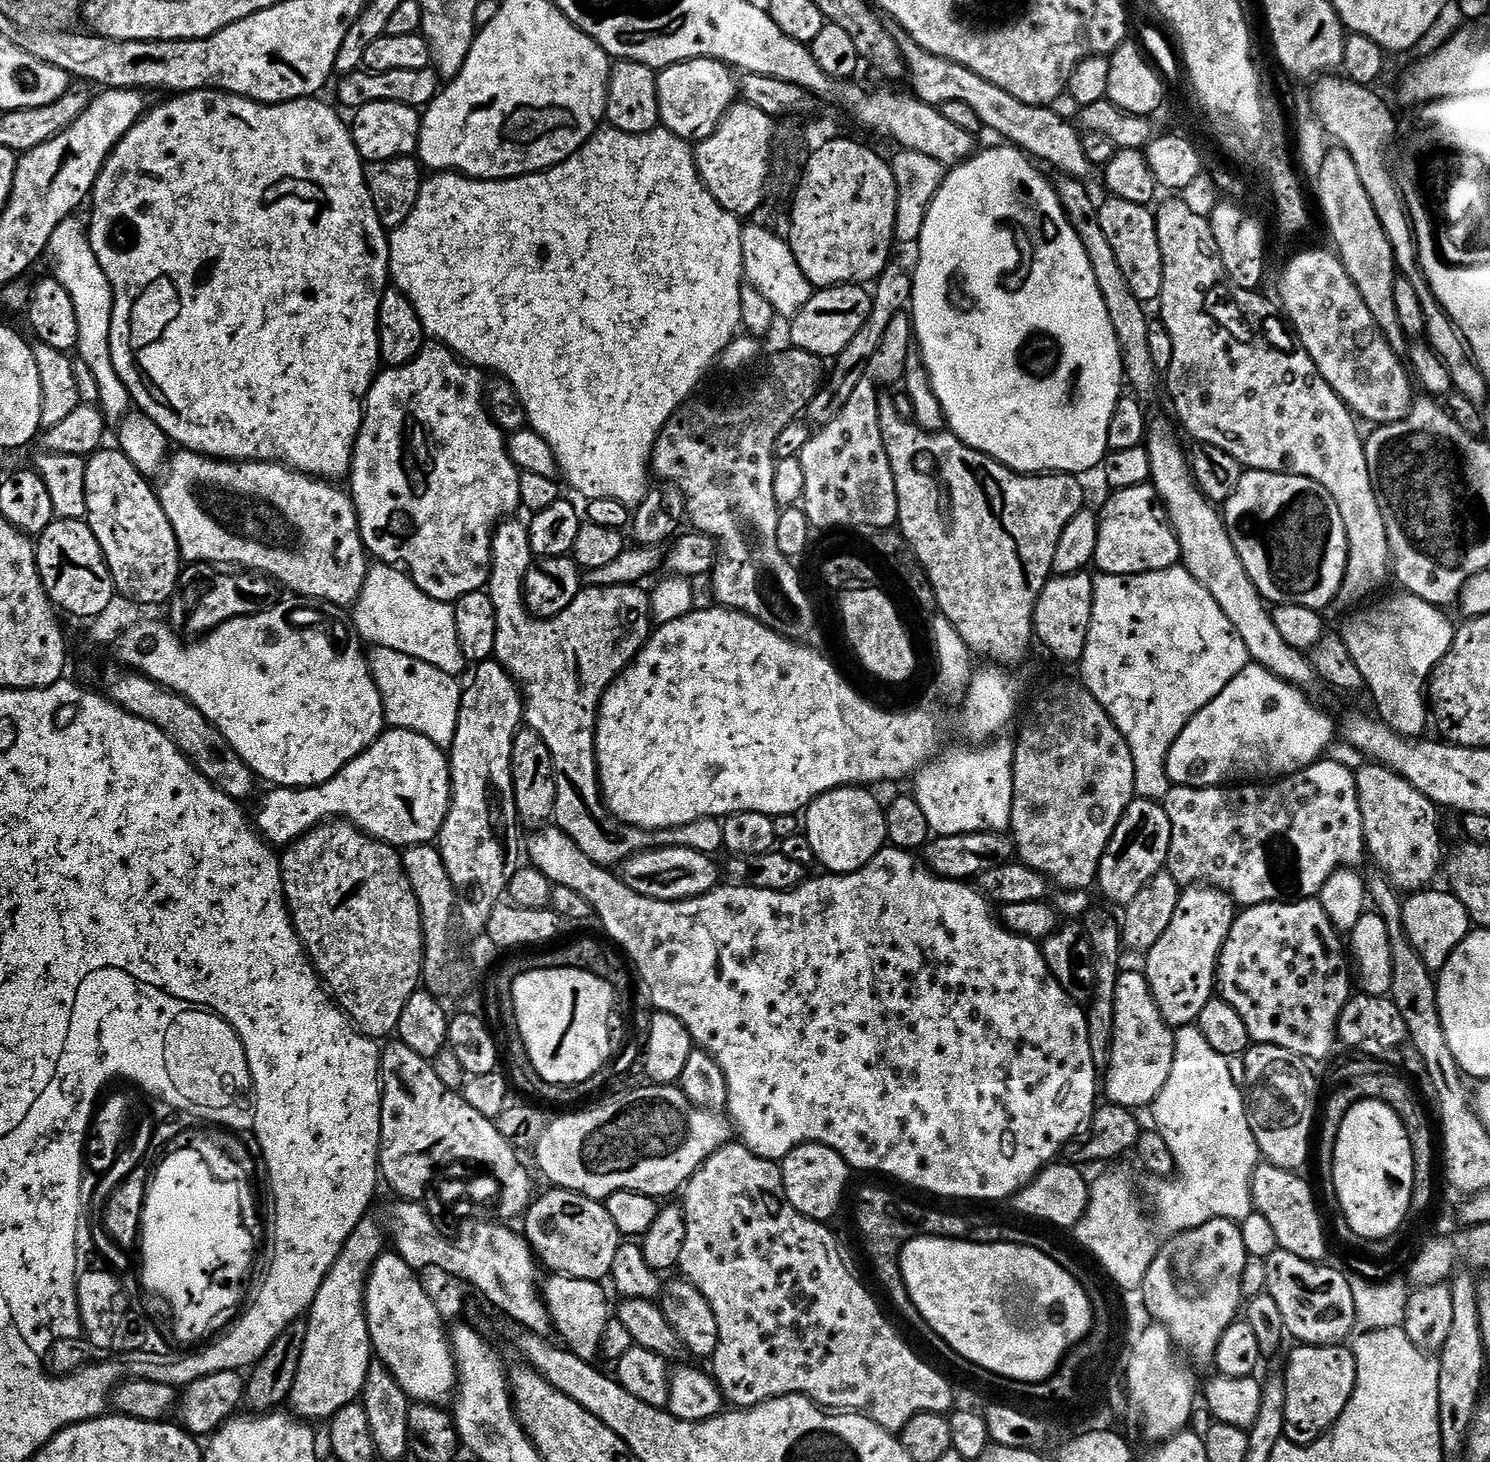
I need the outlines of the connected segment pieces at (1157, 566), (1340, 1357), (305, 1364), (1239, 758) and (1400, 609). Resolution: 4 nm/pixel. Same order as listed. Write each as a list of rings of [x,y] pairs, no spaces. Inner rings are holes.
[[[1151,483],[1121,488],[1111,493],[1100,516],[1100,534],[1095,567],[1115,576],[1133,576],[1175,568],[1181,563],[1180,540],[1176,536],[1168,510]]]
[[[1334,1344],[1296,1346],[1284,1376],[1286,1426],[1284,1439],[1295,1444],[1313,1444],[1336,1423],[1356,1389],[1356,1359],[1351,1347]]]
[[[372,1218],[360,1220],[354,1234],[350,1234],[350,1238],[342,1246],[334,1266],[326,1274],[326,1278],[314,1298],[310,1315],[307,1317],[308,1333],[302,1350],[302,1362],[298,1362],[298,1378],[294,1378],[294,1386],[290,1397],[290,1405],[292,1404],[293,1408],[291,1411],[305,1421],[327,1421],[335,1412],[342,1410],[342,1406],[357,1403],[361,1399],[366,1374],[374,1359],[374,1349],[372,1339],[368,1333],[368,1313],[366,1311],[368,1275],[372,1273],[376,1260],[385,1251],[384,1244],[386,1248],[386,1236],[381,1225],[379,1228],[372,1221]]]
[[[1249,663],[1248,667],[1238,673],[1238,675],[1225,686],[1222,694],[1218,694],[1218,698],[1214,698],[1214,702],[1210,702],[1205,708],[1189,722],[1186,730],[1182,730],[1182,734],[1178,734],[1178,738],[1174,742],[1174,746],[1168,755],[1168,777],[1171,778],[1173,785],[1183,786],[1186,788],[1215,788],[1223,785],[1225,782],[1232,782],[1235,776],[1248,776],[1244,778],[1283,778],[1292,776],[1295,772],[1300,772],[1304,768],[1315,764],[1317,760],[1325,755],[1326,749],[1333,743],[1332,722],[1323,716],[1310,701],[1304,697],[1305,693],[1301,689],[1295,688],[1292,684],[1287,684],[1285,680],[1279,680],[1274,674],[1270,674],[1261,664]]]
[[[1403,590],[1397,593],[1397,596],[1372,602],[1377,604],[1364,606],[1369,608],[1356,610],[1361,612],[1353,611],[1353,616],[1344,624],[1342,639],[1358,670],[1362,670],[1367,695],[1372,695],[1372,700],[1380,711],[1377,712],[1379,719],[1390,725],[1399,736],[1420,738],[1425,735],[1424,727],[1428,720],[1430,724],[1426,685],[1432,671],[1451,650],[1457,625],[1448,621],[1448,616],[1444,613],[1447,611],[1443,607]]]

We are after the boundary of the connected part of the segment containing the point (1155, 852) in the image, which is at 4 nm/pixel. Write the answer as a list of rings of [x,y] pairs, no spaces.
[[[1132,799],[1106,846],[1106,854],[1102,854],[1098,888],[1104,891],[1105,898],[1127,906],[1154,874],[1165,871],[1171,841],[1172,827],[1163,803]]]

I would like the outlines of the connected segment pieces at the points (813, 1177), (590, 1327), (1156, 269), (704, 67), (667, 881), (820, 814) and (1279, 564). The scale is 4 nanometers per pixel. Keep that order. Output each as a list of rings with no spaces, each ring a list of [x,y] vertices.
[[[803,1144],[786,1154],[782,1171],[790,1206],[812,1220],[831,1221],[831,1216],[839,1210],[840,1203],[844,1200],[844,1191],[848,1188],[850,1169],[847,1162],[825,1144]]]
[[[559,1274],[549,1275],[549,1280],[542,1284],[542,1297],[545,1307],[552,1319],[555,1335],[562,1341],[563,1347],[572,1352],[578,1358],[592,1362],[600,1356],[600,1343],[602,1342],[602,1330],[606,1330],[606,1322],[610,1319],[608,1312],[608,1296],[604,1293],[604,1284],[595,1280],[575,1280],[572,1276]]]
[[[1112,196],[1105,204],[1099,205],[1102,231],[1118,257],[1118,266],[1122,266],[1122,274],[1126,274],[1126,282],[1130,282],[1130,290],[1145,302],[1159,301],[1164,267],[1162,266],[1162,246],[1158,244],[1158,226],[1156,214],[1151,207],[1138,202],[1126,202],[1122,198]]]
[[[687,60],[659,69],[656,81],[660,124],[689,142],[710,138],[737,99],[738,80],[732,75],[733,69],[718,60]]]
[[[654,848],[647,852],[637,852],[635,856],[629,856],[627,860],[619,865],[618,875],[620,881],[630,890],[642,894],[646,898],[655,900],[689,900],[692,896],[701,896],[710,889],[717,887],[722,880],[722,872],[715,864],[711,855],[695,852],[689,848]]]
[[[864,786],[836,788],[813,800],[803,813],[803,835],[810,838],[817,861],[824,863],[829,873],[857,872],[888,844],[885,805],[880,805],[868,792],[871,791]]]
[[[1245,471],[1238,482],[1238,490],[1234,490],[1234,494],[1229,500],[1224,501],[1222,515],[1224,524],[1228,527],[1230,542],[1234,542],[1234,550],[1238,550],[1238,558],[1242,558],[1242,566],[1246,566],[1246,574],[1250,574],[1254,586],[1262,593],[1265,601],[1276,606],[1293,604],[1294,606],[1306,606],[1317,610],[1324,610],[1327,604],[1331,605],[1335,601],[1337,594],[1340,593],[1348,565],[1348,539],[1346,538],[1346,526],[1342,522],[1342,514],[1338,514],[1338,506],[1334,502],[1334,498],[1330,498],[1330,494],[1317,480],[1311,480],[1305,476],[1287,476],[1281,472]]]

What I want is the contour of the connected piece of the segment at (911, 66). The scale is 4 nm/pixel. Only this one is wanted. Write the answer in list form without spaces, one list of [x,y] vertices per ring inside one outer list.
[[[901,39],[900,51],[904,54],[910,80],[912,76],[911,91],[922,102],[937,106],[946,102],[966,102],[966,106],[971,106],[978,113],[985,129],[997,132],[1004,139],[1001,141],[1019,148],[1029,157],[1037,161],[1045,160],[1050,167],[1064,172],[1060,174],[1065,177],[1088,178],[1094,171],[1092,159],[1084,148],[1085,137],[1081,129],[1073,121],[1058,118],[1051,106],[1022,102],[1014,98],[1014,94],[1006,94],[1006,90],[986,82],[986,78],[974,74],[966,66],[955,64],[945,56],[930,54],[925,48],[918,47],[913,40]]]

